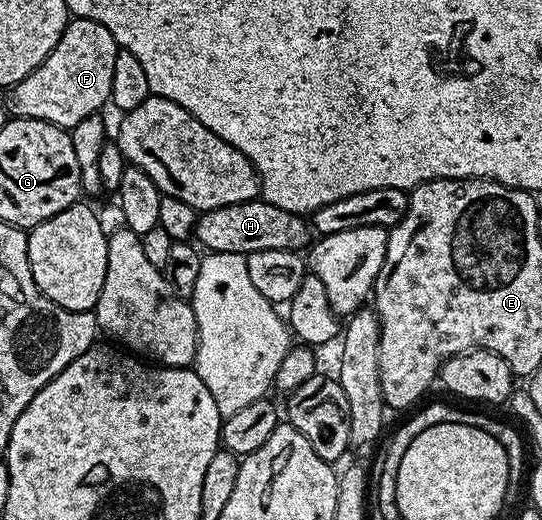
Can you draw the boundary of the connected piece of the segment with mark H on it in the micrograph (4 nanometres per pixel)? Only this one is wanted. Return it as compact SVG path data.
M256 200L200 213L195 223L194 237L199 238L198 245L204 251L212 254L233 252L246 256L270 250L302 251L312 241L313 230L304 215L292 214L285 208L277 208L277 204Z

